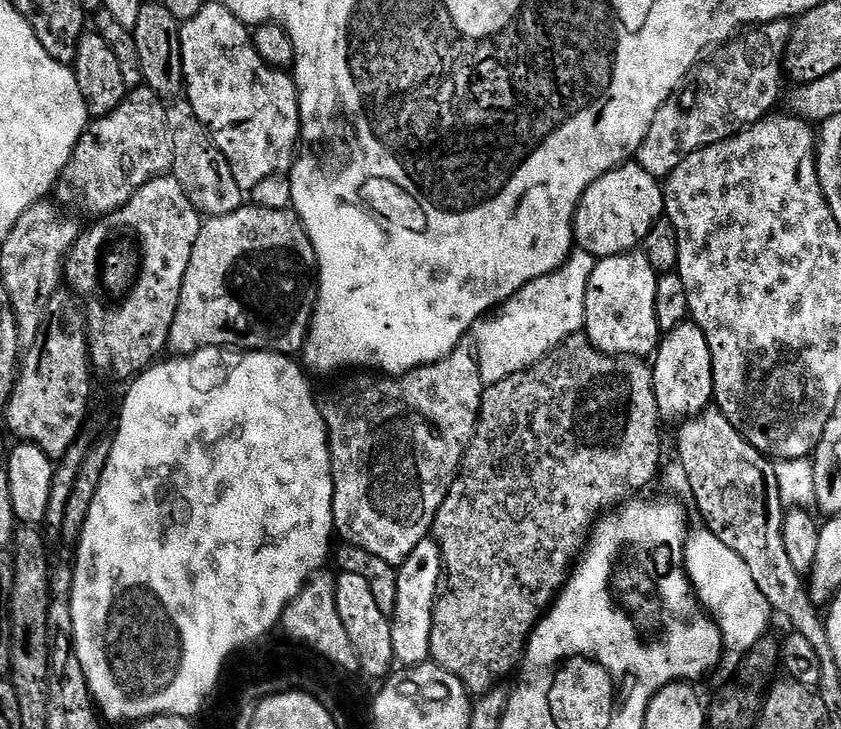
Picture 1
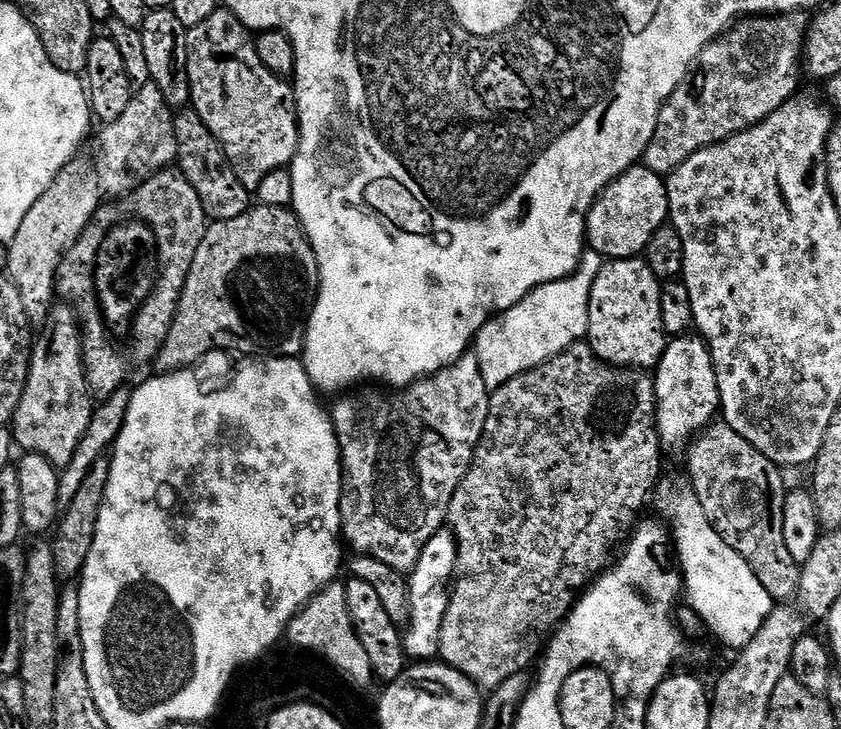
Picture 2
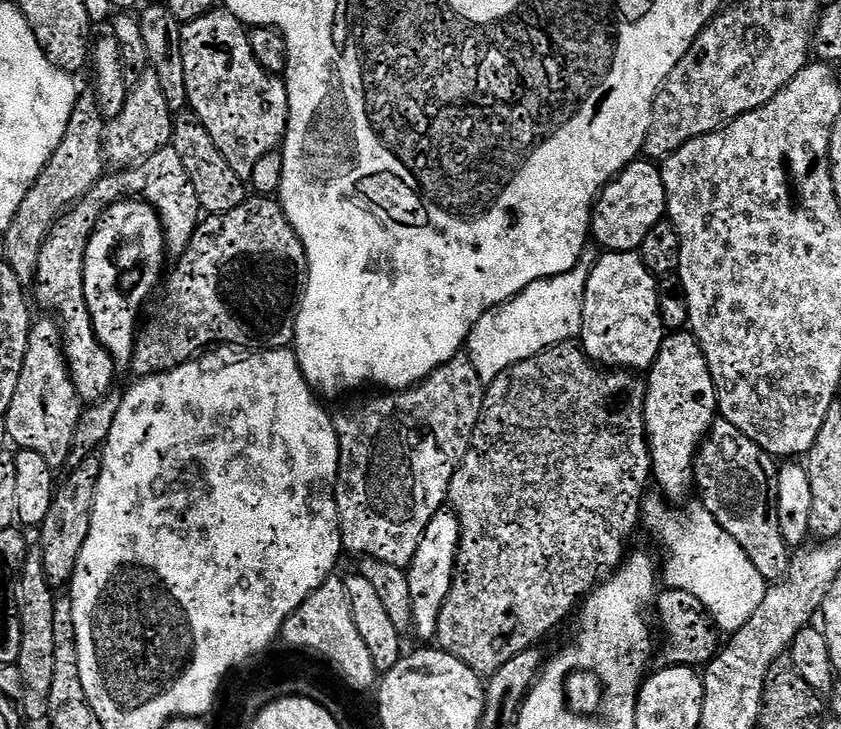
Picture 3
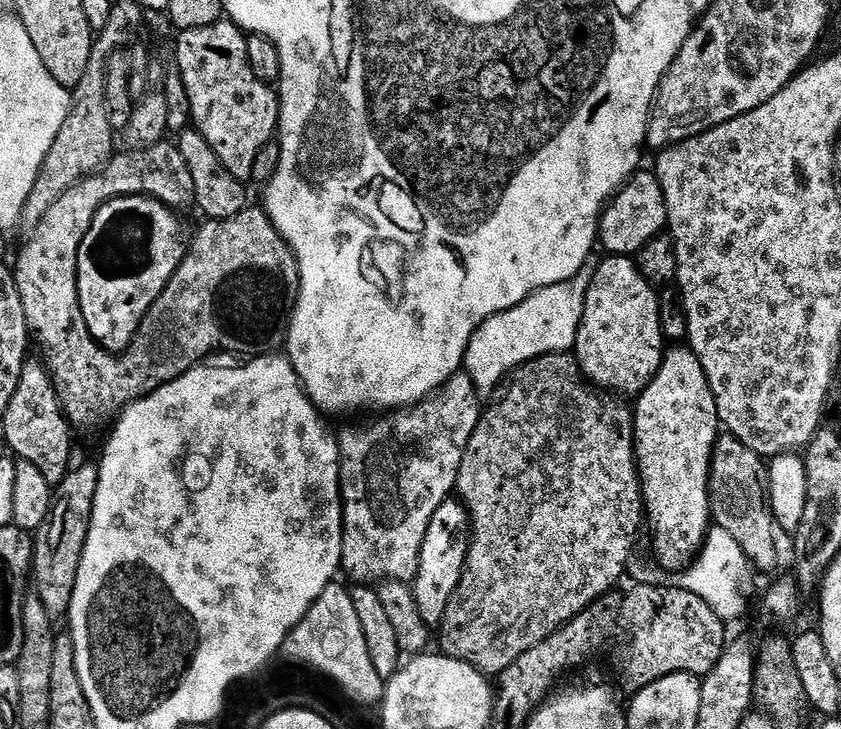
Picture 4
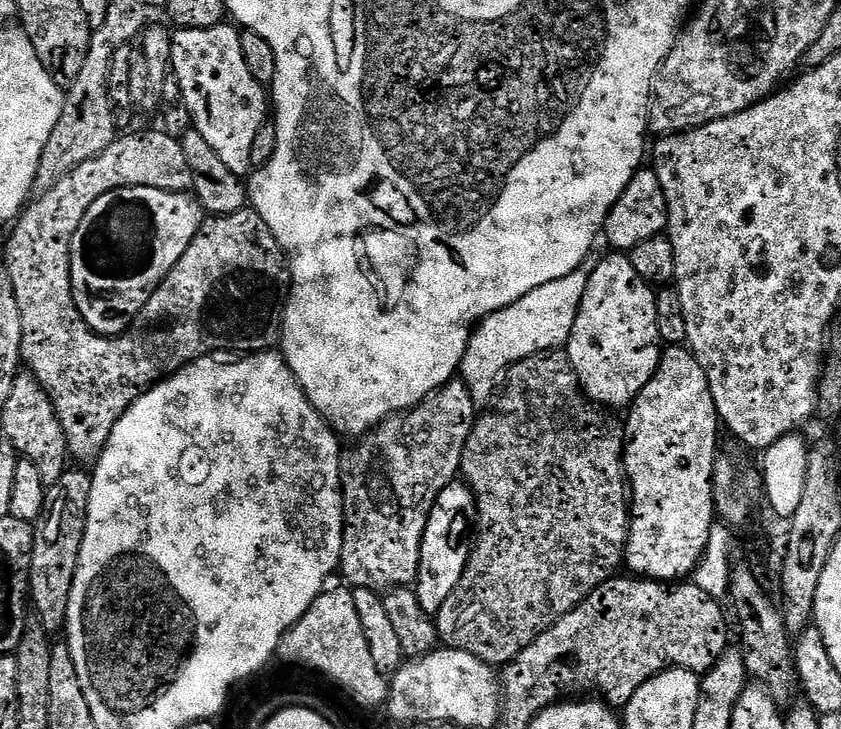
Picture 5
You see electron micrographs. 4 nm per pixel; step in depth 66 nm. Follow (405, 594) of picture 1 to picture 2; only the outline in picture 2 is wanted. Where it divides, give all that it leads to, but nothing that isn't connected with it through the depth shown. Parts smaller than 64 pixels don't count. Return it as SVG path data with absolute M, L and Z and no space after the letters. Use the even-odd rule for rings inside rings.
M438 531L424 543L416 567L411 569L408 580L408 606L412 633L404 636L404 651L413 661L427 661L431 657L428 655L431 652L433 655L434 649L440 643L440 627L448 609L449 593L446 589L449 587L455 571L456 537L452 535L451 531Z

